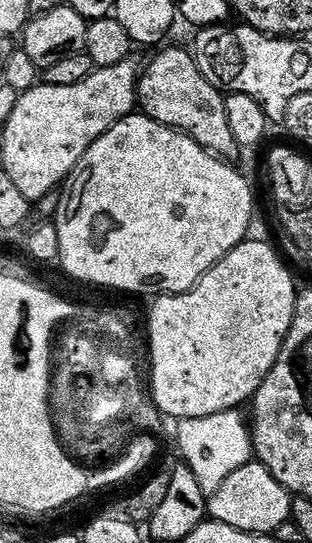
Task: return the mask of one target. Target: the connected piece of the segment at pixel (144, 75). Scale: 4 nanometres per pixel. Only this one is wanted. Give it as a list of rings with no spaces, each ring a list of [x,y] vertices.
[[[187,47],[164,48],[149,58],[148,65],[143,65],[136,78],[136,102],[143,115],[168,128],[185,132],[194,142],[221,158],[232,158],[228,156],[238,152],[234,134],[230,134],[230,122],[226,122],[226,106],[221,89],[214,87],[202,70],[198,70]]]

